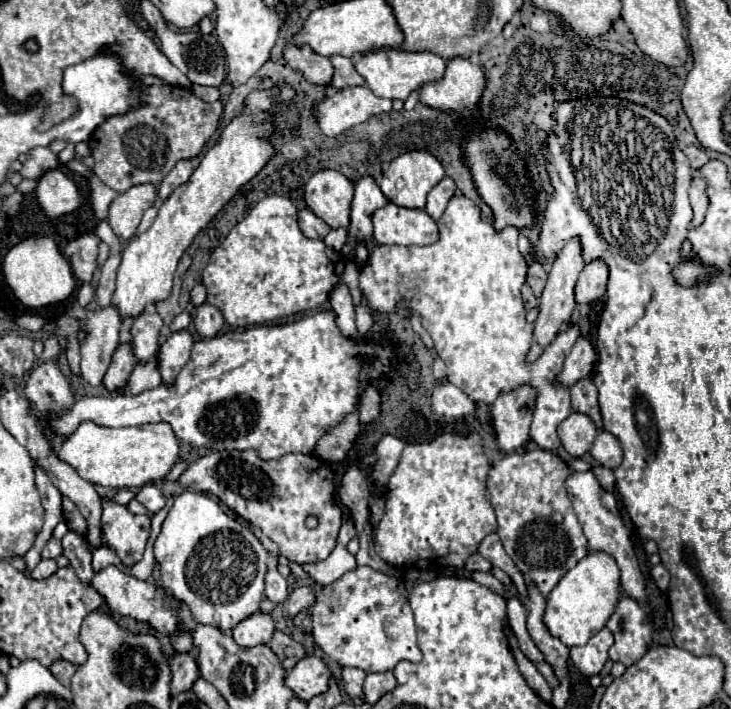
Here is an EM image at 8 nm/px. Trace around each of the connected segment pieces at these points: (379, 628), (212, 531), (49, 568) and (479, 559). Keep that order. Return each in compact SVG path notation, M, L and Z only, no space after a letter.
M357 566L337 582L323 586L311 616L315 642L341 666L385 672L393 670L401 660L421 662L423 658L417 646L413 612L403 580L375 572L369 566Z
M185 490L175 498L161 526L161 534L155 540L155 560L161 564L161 586L185 602L197 622L211 624L223 632L233 630L241 620L259 610L259 602L265 594L263 578L267 574L267 558L267 550L247 526L229 518L215 498L193 490Z
M41 560L41 562L33 568L31 576L33 576L35 580L41 580L41 578L49 578L49 576L55 574L55 572L57 572L57 562L55 562L55 560Z
M471 554L471 556L467 558L467 562L465 562L465 570L467 570L467 572L475 572L475 570L489 572L489 570L491 570L491 564L489 564L483 556L479 556L479 554Z

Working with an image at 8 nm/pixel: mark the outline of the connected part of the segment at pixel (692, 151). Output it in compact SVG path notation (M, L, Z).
M687 146L683 152L687 154L687 158L689 158L689 162L691 162L691 166L693 166L693 168L701 168L703 164L707 164L707 162L709 162L709 156L707 156L707 152L705 152L703 148Z

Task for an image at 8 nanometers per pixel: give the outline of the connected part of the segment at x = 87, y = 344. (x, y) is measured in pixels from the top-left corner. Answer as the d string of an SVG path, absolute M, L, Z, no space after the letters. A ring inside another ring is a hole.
M75 304L75 310L77 312L73 314L77 318L87 320L87 338L81 344L81 376L87 384L99 386L109 368L111 356L117 350L121 320L113 306L99 312L85 312Z

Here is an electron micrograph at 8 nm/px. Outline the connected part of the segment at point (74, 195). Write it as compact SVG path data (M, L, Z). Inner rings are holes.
M49 170L39 178L37 200L51 218L69 214L81 204L77 186L61 170Z

